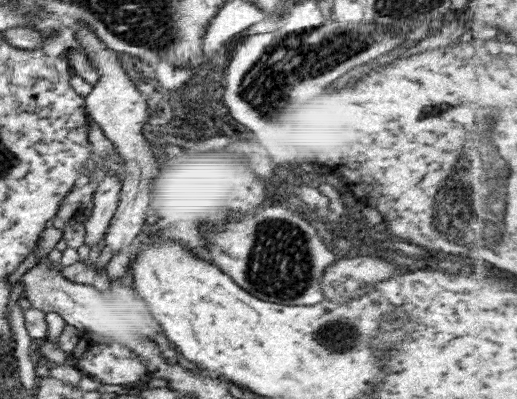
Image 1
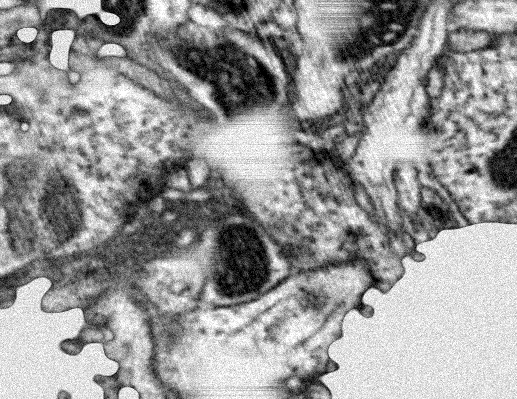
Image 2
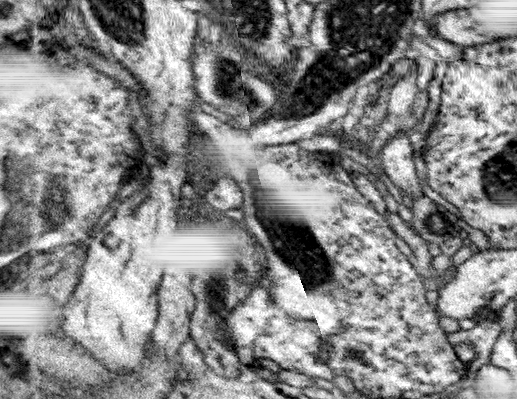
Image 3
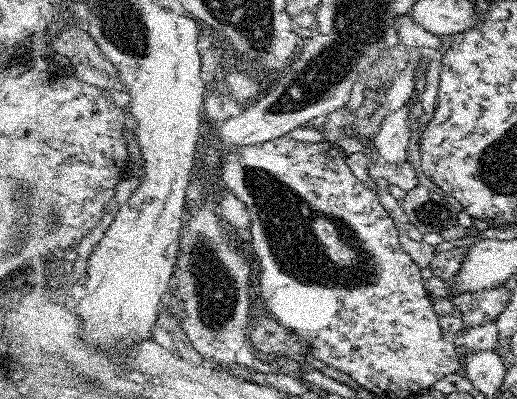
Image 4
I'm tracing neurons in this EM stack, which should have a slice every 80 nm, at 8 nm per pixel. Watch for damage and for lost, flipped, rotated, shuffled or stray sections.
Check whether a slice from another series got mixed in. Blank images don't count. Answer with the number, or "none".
none

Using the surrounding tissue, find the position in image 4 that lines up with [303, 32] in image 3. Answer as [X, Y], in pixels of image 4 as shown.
[301, 22]

